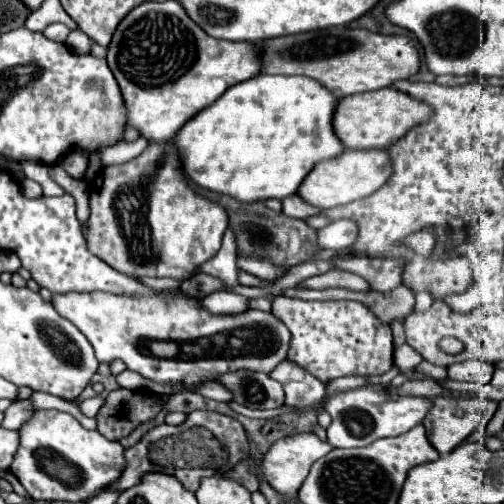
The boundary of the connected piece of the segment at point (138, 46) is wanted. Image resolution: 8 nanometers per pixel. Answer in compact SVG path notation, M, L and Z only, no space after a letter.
M178 1L146 3L132 9L116 27L114 37L108 45L108 65L120 85L124 107L126 107L126 125L140 131L140 137L146 137L148 143L166 143L178 129L204 109L208 103L214 103L230 85L236 85L244 79L250 79L258 73L254 65L254 43L234 43L224 39L214 39L206 35L182 9Z

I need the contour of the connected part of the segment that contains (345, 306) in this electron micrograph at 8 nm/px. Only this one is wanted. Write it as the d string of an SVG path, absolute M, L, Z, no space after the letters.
M276 297L272 313L284 321L292 339L288 361L304 367L322 383L344 375L382 375L392 367L392 331L360 301L302 301Z

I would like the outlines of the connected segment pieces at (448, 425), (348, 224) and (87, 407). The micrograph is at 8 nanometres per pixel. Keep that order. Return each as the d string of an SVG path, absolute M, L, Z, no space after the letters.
M436 397L434 409L430 409L424 421L428 441L440 455L446 455L476 429L484 415L494 415L494 411L496 401L486 397L476 397L476 403L474 399Z
M334 221L334 223L328 223L326 227L318 229L318 247L320 249L346 249L350 247L354 241L356 241L356 235L358 235L358 227L352 223L352 221Z
M92 397L92 399L84 399L78 407L80 407L80 411L86 415L86 417L96 417L96 413L98 413L98 409L102 407L102 397Z

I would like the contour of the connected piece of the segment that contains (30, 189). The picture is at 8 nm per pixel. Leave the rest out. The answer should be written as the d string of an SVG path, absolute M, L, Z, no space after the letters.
M26 177L22 181L22 193L26 193L26 197L42 197L42 187L40 187L40 183Z

